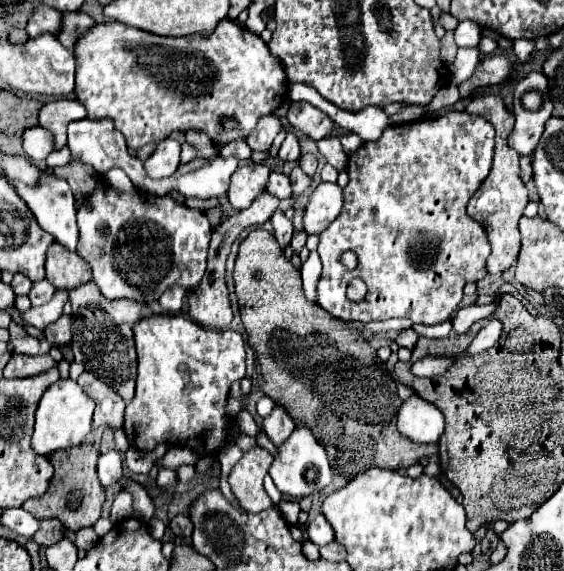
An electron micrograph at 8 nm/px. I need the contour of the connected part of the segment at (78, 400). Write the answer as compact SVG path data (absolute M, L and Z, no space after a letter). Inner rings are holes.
M60 379L54 385L46 389L46 393L40 399L40 405L36 409L36 425L32 435L32 449L38 455L50 455L60 449L68 449L74 445L80 445L92 425L92 411L94 401L86 397L82 387L72 379Z

